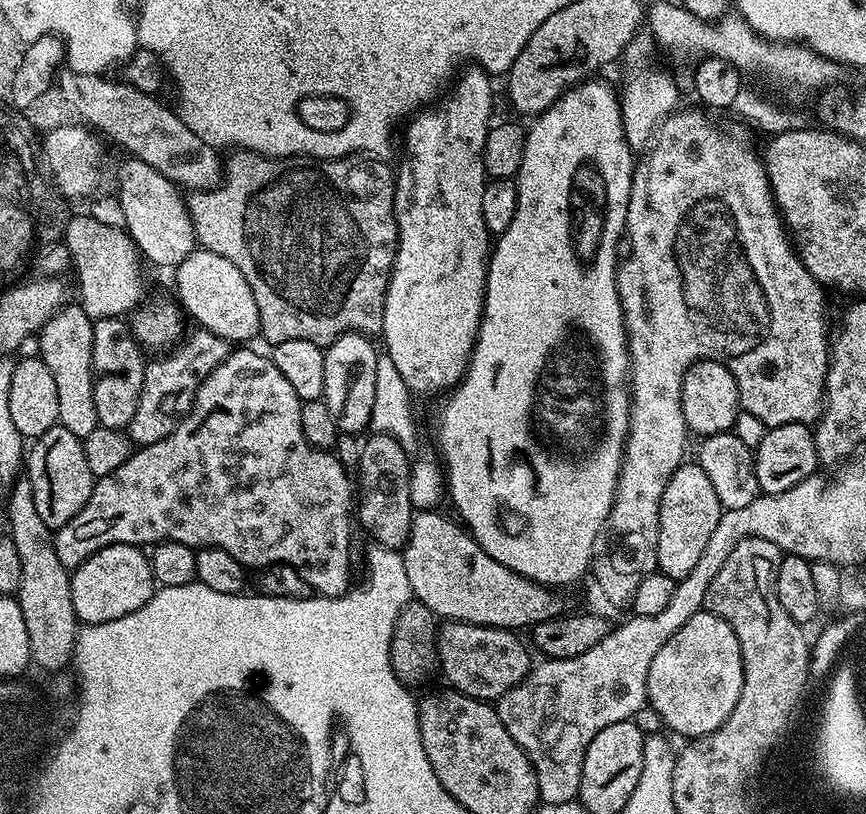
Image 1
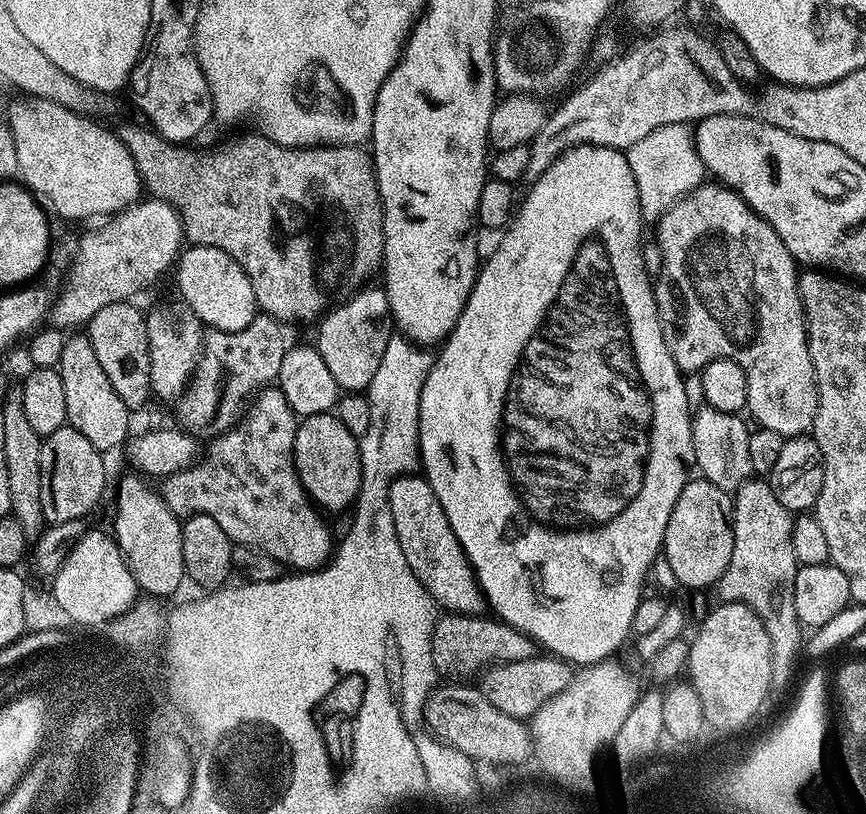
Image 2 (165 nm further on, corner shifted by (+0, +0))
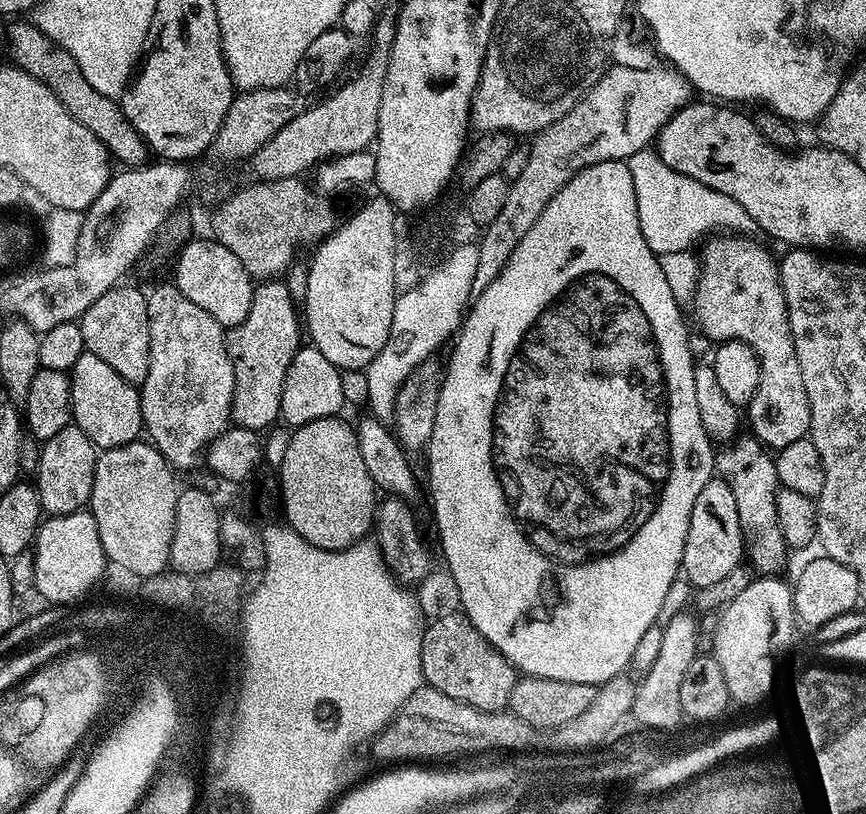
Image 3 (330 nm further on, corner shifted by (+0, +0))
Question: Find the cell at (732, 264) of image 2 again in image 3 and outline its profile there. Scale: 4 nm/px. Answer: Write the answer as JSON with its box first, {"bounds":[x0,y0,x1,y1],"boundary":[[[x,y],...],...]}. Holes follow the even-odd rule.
{"bounds":[690,234,810,450],"boundary":[[[720,234],[703,245],[704,253],[699,253],[698,256],[698,279],[690,307],[696,315],[697,326],[710,339],[716,340],[715,342],[737,340],[754,350],[760,363],[760,385],[750,405],[750,432],[769,449],[779,450],[809,435],[810,402],[806,398],[806,386],[802,386],[802,370],[798,366],[798,354],[794,350],[794,338],[790,334],[777,257],[772,257],[762,245],[755,244],[754,241],[755,239],[739,234]]]}

